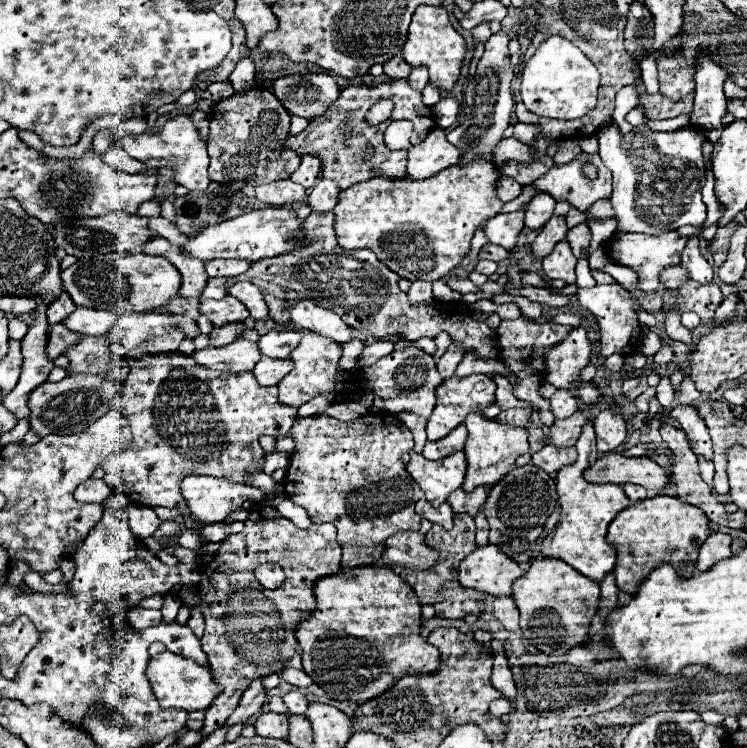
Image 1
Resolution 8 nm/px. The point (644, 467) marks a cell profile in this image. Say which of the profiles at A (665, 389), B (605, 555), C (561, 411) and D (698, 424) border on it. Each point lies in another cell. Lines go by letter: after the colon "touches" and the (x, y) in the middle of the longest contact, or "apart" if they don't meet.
A: apart
B: touches (596, 482)
C: apart
D: apart

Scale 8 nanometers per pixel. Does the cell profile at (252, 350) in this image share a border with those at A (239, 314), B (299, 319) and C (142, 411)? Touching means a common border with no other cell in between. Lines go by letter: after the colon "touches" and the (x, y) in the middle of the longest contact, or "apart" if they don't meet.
A: apart
B: apart
C: touches (217, 369)

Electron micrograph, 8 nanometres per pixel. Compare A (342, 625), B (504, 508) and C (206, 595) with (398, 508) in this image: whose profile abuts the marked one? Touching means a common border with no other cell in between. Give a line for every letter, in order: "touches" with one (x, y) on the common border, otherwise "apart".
A: touches (360, 565)
B: apart
C: touches (335, 538)

